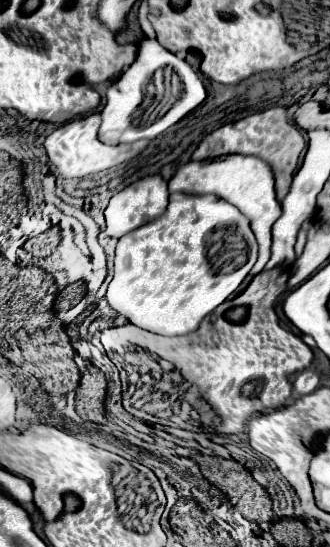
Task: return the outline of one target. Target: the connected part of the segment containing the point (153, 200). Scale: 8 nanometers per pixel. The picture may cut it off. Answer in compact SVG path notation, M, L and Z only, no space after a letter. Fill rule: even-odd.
M150 175L150 177L144 177L132 185L128 185L126 189L122 189L120 193L116 193L106 211L104 211L104 217L106 217L106 235L108 237L116 237L120 239L122 235L142 227L144 223L150 223L154 219L158 219L168 207L168 185L166 181L160 177L160 175Z

